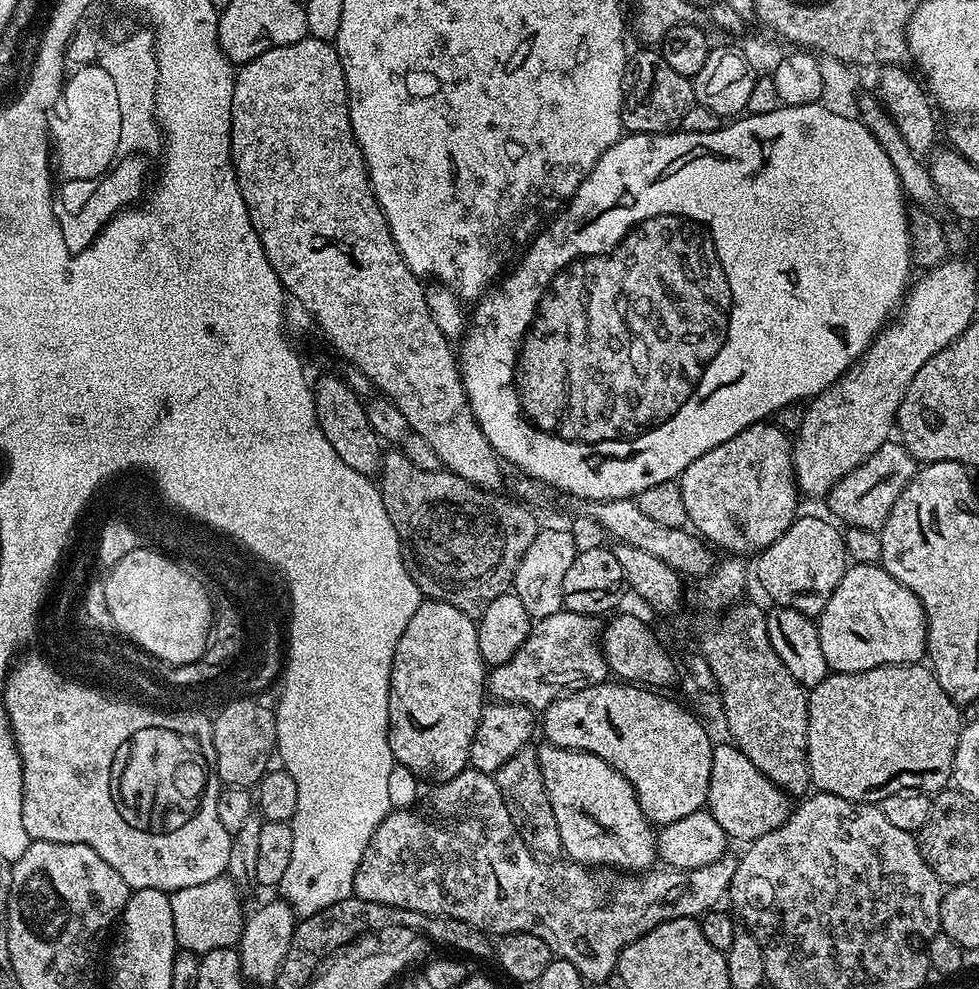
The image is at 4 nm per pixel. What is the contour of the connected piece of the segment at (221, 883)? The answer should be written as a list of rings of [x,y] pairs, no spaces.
[[[223,876],[213,882],[171,893],[176,943],[183,951],[201,956],[210,950],[235,947],[239,943],[246,916],[242,914],[242,904],[236,891],[237,885]]]

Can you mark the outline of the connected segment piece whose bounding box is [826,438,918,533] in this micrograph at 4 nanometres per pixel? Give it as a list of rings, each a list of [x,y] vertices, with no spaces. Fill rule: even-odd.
[[[890,438],[882,446],[878,446],[878,450],[874,450],[874,454],[870,454],[870,458],[862,462],[862,466],[850,470],[846,478],[842,478],[829,490],[826,503],[833,512],[831,515],[848,528],[861,528],[879,533],[886,518],[890,518],[890,510],[894,510],[894,502],[898,502],[898,494],[906,490],[917,471],[917,460],[904,449],[903,444]]]

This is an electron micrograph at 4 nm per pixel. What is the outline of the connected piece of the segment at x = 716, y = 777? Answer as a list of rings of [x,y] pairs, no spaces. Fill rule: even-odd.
[[[717,743],[713,747],[706,811],[718,826],[722,826],[729,841],[751,842],[762,838],[762,834],[770,834],[770,830],[786,822],[793,807],[793,797],[766,778],[766,774],[762,774],[762,770],[758,770],[758,766],[754,766],[754,762],[750,762],[735,744]]]

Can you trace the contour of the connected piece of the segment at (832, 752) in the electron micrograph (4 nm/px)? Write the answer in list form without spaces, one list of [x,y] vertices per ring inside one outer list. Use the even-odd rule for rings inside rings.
[[[923,663],[915,664],[887,664],[878,666],[874,670],[865,672],[832,672],[818,686],[814,686],[807,693],[808,698],[808,729],[806,730],[806,746],[808,747],[808,779],[813,789],[829,796],[849,799],[850,802],[868,803],[879,805],[881,800],[890,794],[901,792],[903,788],[914,788],[917,792],[935,794],[942,788],[949,787],[952,780],[952,767],[954,766],[954,754],[958,750],[958,738],[962,727],[960,720],[961,705],[956,704],[938,686],[938,678],[932,672],[931,667]]]

